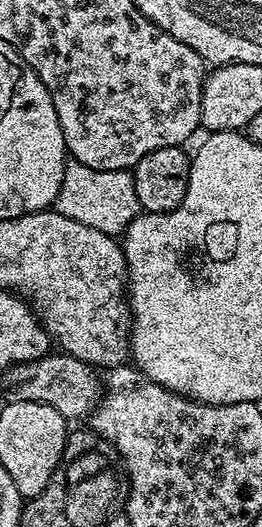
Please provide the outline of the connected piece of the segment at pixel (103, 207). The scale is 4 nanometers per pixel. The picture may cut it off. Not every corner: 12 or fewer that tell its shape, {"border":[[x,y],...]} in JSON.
{"border":[[65,164],[55,212],[106,235],[142,212],[129,170]]}

